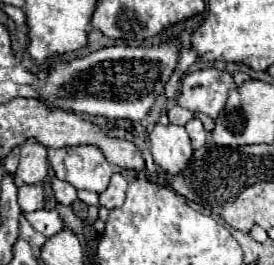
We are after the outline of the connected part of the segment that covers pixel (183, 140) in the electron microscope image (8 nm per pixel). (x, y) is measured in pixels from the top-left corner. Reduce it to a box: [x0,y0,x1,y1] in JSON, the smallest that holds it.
[149,124,193,174]

